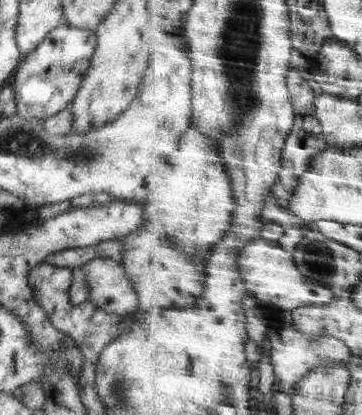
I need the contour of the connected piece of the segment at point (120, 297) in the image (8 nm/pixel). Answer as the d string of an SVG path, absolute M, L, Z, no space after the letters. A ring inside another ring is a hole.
M95 258L81 266L90 286L89 300L108 314L128 315L138 310L139 296L122 264L112 258Z

